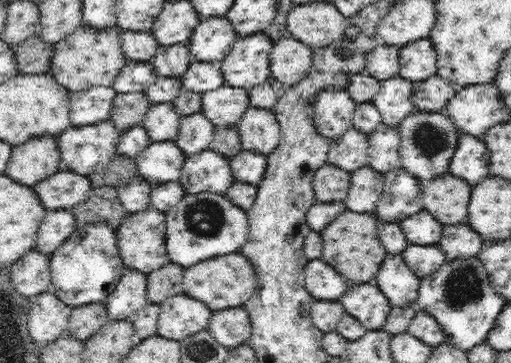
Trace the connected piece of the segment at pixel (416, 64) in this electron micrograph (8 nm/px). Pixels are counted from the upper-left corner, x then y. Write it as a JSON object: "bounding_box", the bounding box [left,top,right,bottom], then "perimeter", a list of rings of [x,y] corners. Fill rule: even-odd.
{"bounding_box":[399,38,437,82],"perimeter":[[[429,38],[400,48],[399,74],[409,82],[422,82],[437,73],[437,54]]]}

